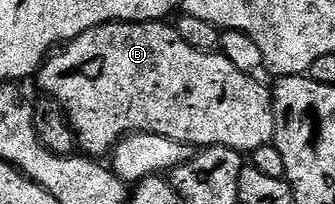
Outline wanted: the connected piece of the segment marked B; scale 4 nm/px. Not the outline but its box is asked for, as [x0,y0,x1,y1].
[36,20,274,158]

